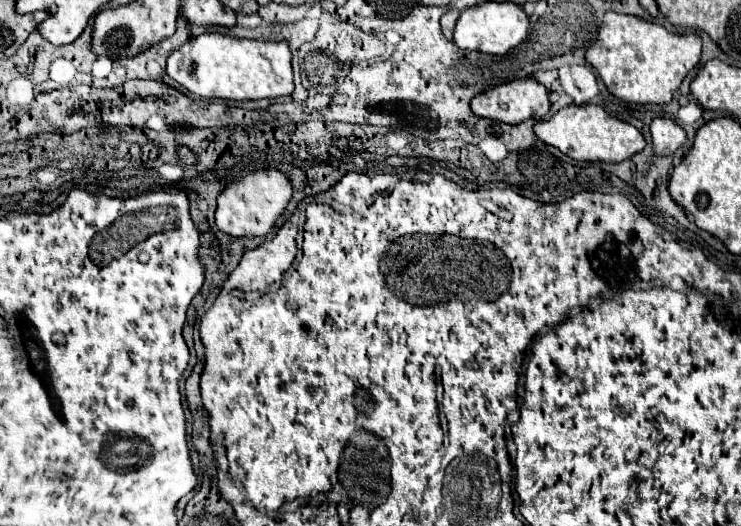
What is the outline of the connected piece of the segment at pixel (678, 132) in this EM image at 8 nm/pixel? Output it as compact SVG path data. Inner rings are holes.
M655 118L651 122L649 130L651 130L651 138L653 138L655 156L671 156L687 140L685 130L669 118Z

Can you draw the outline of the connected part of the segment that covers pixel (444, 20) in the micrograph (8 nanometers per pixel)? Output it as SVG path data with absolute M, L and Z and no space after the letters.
M449 10L441 16L441 28L443 28L443 34L447 40L453 40L453 28L455 28L455 22L459 18L459 10Z

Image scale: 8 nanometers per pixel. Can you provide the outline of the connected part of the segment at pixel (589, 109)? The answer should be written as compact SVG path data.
M595 104L565 106L549 120L537 122L535 134L541 142L559 148L563 154L567 154L575 160L587 160L587 162L599 160L599 162L617 164L617 162L623 162L623 160L631 158L633 154L641 152L645 146L645 138L635 126L609 116L601 106L595 106Z

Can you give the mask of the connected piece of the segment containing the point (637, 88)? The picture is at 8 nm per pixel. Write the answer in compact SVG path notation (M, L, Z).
M607 12L597 42L585 52L585 60L599 72L605 88L631 104L669 104L687 72L701 58L701 40L695 34L671 34L663 26L637 16Z

